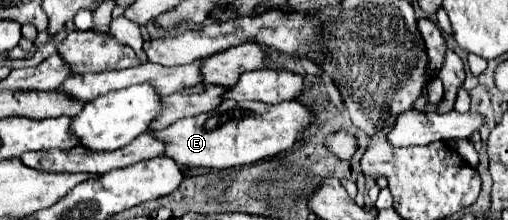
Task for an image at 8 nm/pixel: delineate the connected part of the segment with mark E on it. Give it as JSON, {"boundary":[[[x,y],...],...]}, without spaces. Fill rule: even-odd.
{"boundary":[[[223,100],[213,112],[191,118],[181,118],[169,128],[151,132],[165,144],[163,156],[175,160],[181,168],[235,168],[255,164],[289,150],[295,144],[297,132],[309,126],[311,110],[297,100],[263,104],[263,102],[235,102]]]}

